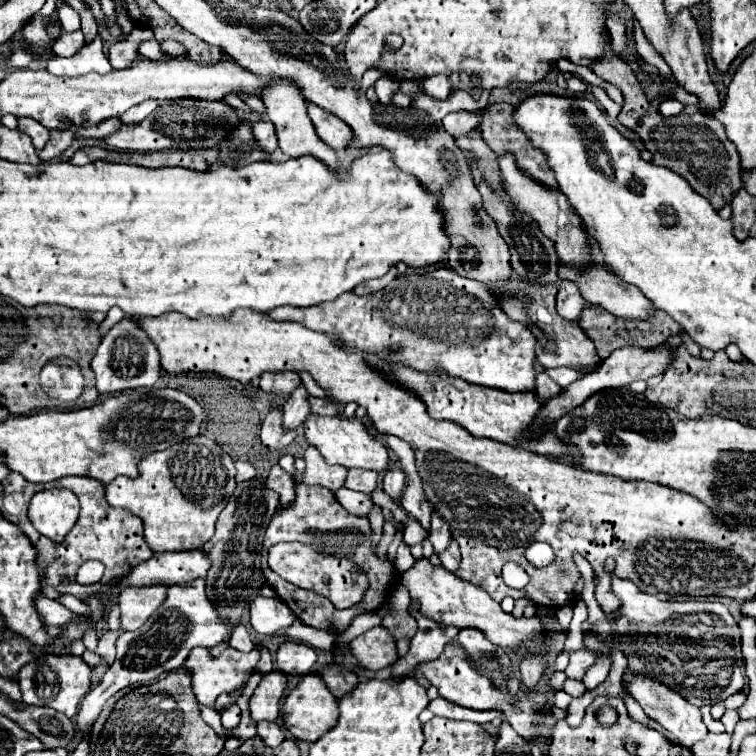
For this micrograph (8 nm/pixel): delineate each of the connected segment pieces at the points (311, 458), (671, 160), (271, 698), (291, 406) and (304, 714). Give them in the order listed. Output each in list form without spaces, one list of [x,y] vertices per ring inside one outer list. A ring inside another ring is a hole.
[[[309,446],[305,450],[305,462],[307,462],[307,468],[303,472],[305,484],[319,484],[319,486],[329,488],[331,492],[335,492],[337,488],[343,488],[347,470],[341,466],[325,464],[325,460],[321,460],[321,454],[317,452],[317,448]]]
[[[611,54],[595,62],[593,72],[601,76],[603,80],[621,88],[625,96],[625,104],[619,114],[619,122],[641,138],[645,148],[653,154],[653,160],[651,160],[653,164],[665,166],[681,174],[689,182],[693,192],[711,200],[717,212],[733,200],[735,192],[739,192],[739,188],[743,186],[739,176],[741,172],[739,154],[735,144],[727,138],[723,124],[715,116],[703,114],[697,106],[685,106],[685,110],[681,112],[683,116],[679,114],[673,118],[665,118],[657,108],[649,104],[631,68],[621,58],[615,58]]]
[[[277,670],[267,672],[249,700],[251,718],[255,722],[277,720],[281,714],[281,700],[285,696],[285,688],[287,688],[287,676],[283,672]]]
[[[299,384],[299,388],[293,390],[291,398],[285,402],[285,406],[283,406],[283,426],[287,430],[295,430],[311,414],[307,398],[309,398],[309,392],[305,390],[303,384]]]
[[[307,674],[303,676],[303,680],[297,684],[297,688],[285,698],[283,704],[283,724],[285,728],[297,738],[297,740],[305,740],[305,742],[317,742],[325,732],[329,732],[329,728],[333,728],[333,724],[337,724],[337,716],[339,716],[339,708],[337,708],[337,698],[329,692],[329,688],[323,684],[321,676],[317,674]]]

